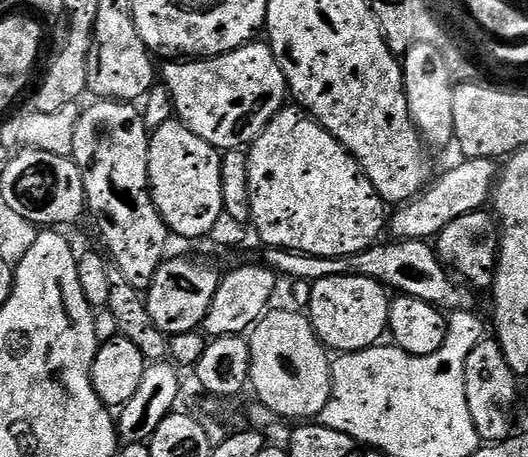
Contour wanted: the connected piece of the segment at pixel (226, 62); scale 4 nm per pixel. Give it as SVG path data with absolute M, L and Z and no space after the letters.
M249 43L218 57L172 59L162 69L162 84L170 91L175 116L215 149L240 151L251 147L269 123L280 116L284 100L289 100L288 80L271 44L256 44Z

